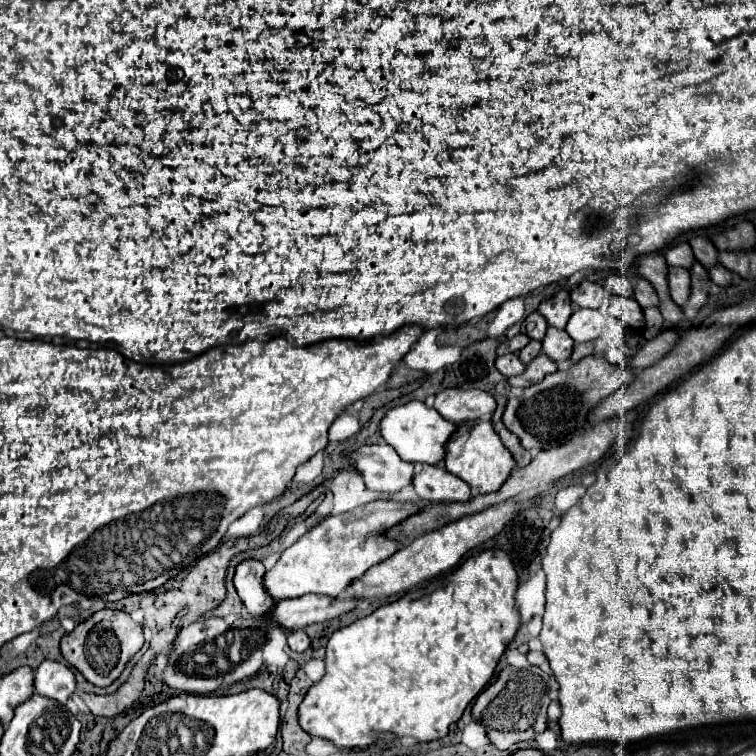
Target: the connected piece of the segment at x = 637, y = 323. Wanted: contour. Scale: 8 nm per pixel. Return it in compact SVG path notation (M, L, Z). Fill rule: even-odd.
M612 297L610 303L610 315L620 319L624 325L632 329L644 329L644 313L640 305L634 299L622 299L622 297Z

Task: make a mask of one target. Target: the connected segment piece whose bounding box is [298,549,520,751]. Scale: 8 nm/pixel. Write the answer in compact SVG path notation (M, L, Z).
M482 551L466 559L450 575L430 581L426 587L382 605L372 615L338 629L326 645L326 675L314 683L298 707L298 723L310 737L332 741L338 749L368 749L378 741L414 737L434 741L448 735L448 727L460 719L468 703L486 687L498 659L520 627L514 607L518 585L510 557L500 551Z

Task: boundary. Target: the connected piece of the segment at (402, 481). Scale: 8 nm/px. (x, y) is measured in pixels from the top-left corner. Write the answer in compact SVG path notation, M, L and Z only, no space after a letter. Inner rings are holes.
M386 443L362 447L352 453L350 461L362 473L366 487L378 493L398 493L414 479L416 465L402 461Z

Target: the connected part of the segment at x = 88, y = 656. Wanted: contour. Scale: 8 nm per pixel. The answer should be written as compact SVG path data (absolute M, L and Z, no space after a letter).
M102 609L84 623L80 623L72 633L62 637L60 653L72 667L76 667L84 675L88 683L96 687L108 687L122 675L126 663L142 649L142 645L142 627L138 627L128 613Z

